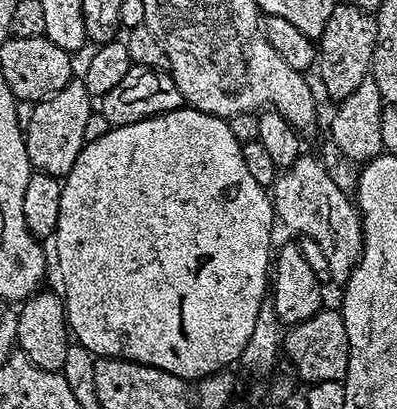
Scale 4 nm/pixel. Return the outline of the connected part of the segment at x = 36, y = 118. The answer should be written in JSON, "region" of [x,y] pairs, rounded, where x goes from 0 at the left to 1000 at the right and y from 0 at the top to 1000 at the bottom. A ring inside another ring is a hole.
{"region":[[[184,196],[166,205],[166,215],[156,215],[156,225],[136,225],[136,235],[88,252],[78,269],[81,281],[65,289],[60,318],[71,396],[83,418],[159,438],[176,411],[186,411],[186,391],[196,391],[212,359],[217,293],[227,293],[237,274],[232,227],[209,196]]]}

